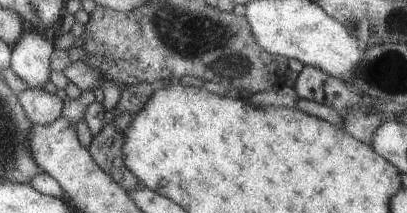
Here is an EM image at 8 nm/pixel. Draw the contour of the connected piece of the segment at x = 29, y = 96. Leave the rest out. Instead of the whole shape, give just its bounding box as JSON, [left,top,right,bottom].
[17,88,64,126]

